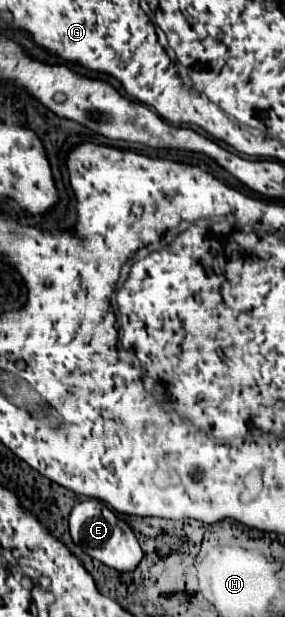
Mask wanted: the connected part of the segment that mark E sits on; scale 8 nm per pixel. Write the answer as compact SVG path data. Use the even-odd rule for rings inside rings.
M97 500L79 502L71 510L71 516L69 516L69 532L71 532L71 540L85 554L89 554L93 560L99 560L117 572L133 572L143 558L143 550L141 550L133 530L127 526L125 520L121 520L103 502L97 502Z

